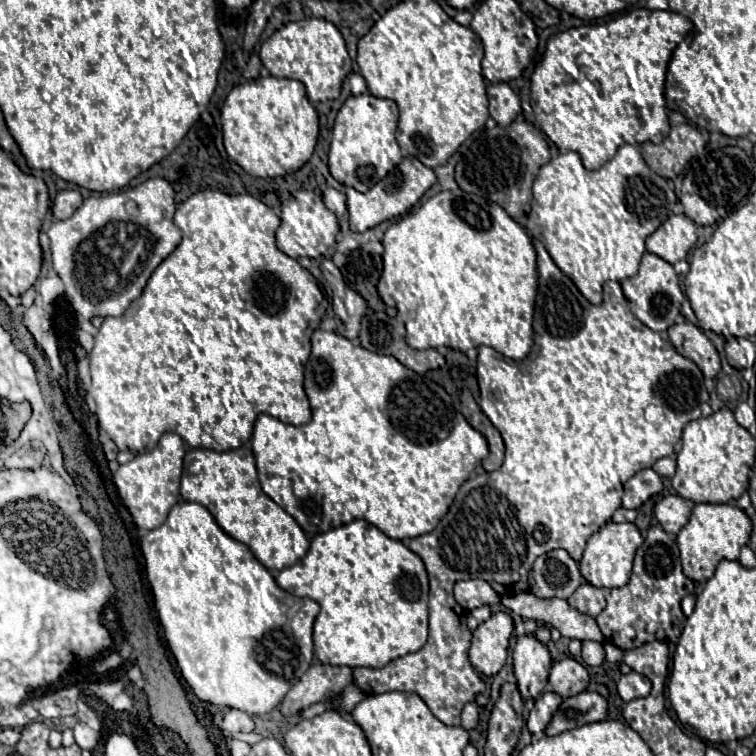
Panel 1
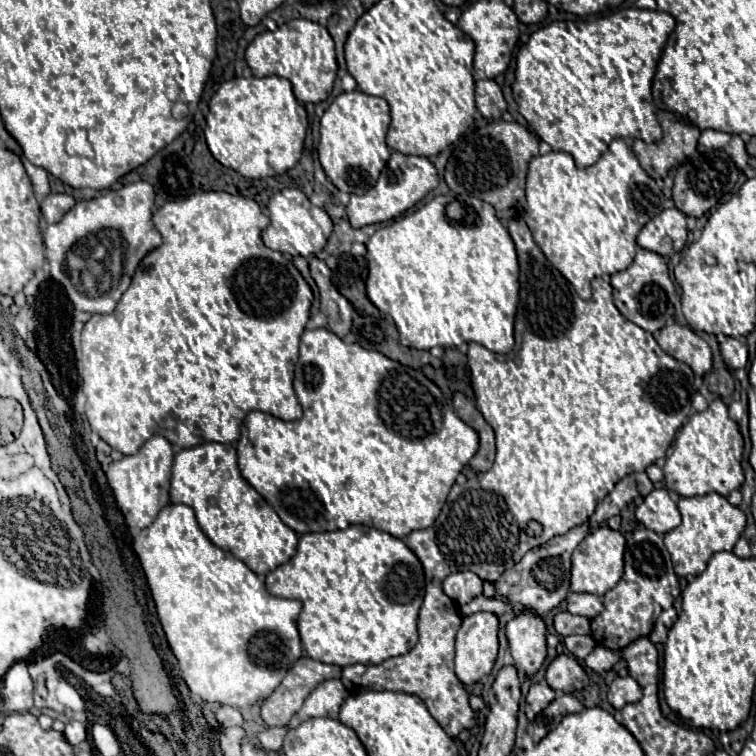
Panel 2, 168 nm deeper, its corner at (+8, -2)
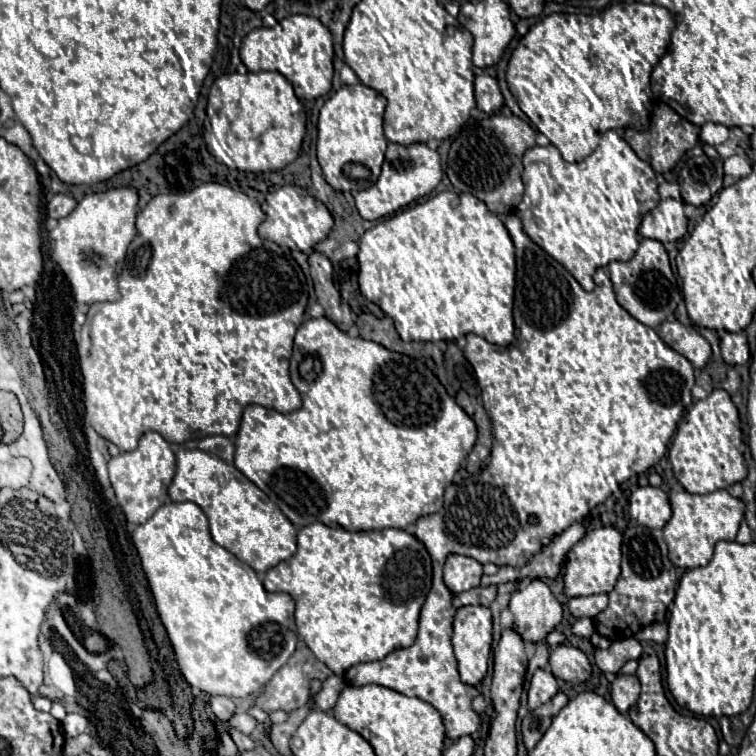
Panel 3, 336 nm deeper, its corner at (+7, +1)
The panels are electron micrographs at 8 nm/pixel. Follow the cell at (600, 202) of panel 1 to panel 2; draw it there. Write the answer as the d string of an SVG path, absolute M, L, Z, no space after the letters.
M622 138L610 142L608 150L600 160L588 168L578 168L574 158L566 152L548 152L536 156L530 162L526 176L526 206L524 222L528 224L536 244L548 258L548 262L560 270L560 274L576 288L576 294L582 300L592 296L590 282L602 274L616 274L626 270L638 250L636 236L638 232L664 210L664 194L656 182L640 168L636 154L628 148Z

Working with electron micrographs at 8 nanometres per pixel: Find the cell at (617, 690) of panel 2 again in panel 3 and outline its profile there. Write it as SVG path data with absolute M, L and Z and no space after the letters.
M617 675L611 683L611 699L621 713L627 713L639 699L641 685L633 675Z

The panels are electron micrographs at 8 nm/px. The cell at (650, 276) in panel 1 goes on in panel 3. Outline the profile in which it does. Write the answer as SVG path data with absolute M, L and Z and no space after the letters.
M641 239L639 249L633 259L621 263L621 261L611 261L609 263L609 273L613 279L613 289L617 295L617 301L625 311L629 311L637 321L645 323L647 327L657 327L667 319L669 313L673 313L681 301L679 289L677 289L677 279L671 271L669 257L665 247L655 241L655 239Z

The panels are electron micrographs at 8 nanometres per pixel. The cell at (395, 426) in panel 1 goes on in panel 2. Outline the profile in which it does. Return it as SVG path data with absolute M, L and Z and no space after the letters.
M326 328L304 330L304 334L300 338L300 360L296 364L294 386L296 386L296 396L302 404L304 416L296 422L284 422L284 420L274 418L272 414L248 412L242 422L242 436L236 444L238 466L242 468L240 470L242 476L276 510L280 520L298 534L330 532L336 528L346 528L350 524L362 524L362 526L372 526L376 530L388 532L390 536L400 538L400 540L404 540L414 530L430 528L434 524L434 520L438 518L438 514L446 502L446 496L448 496L452 484L456 482L456 476L462 472L462 468L478 452L478 446L480 446L478 434L456 416L454 408L446 402L440 388L432 380L428 380L422 372L418 376L414 370L402 366L400 362L386 358L384 354L380 354L376 350L364 350L358 344L344 344L334 332L330 332Z

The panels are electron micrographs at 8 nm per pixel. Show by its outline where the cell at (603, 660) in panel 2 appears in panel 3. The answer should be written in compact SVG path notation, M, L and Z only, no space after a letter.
M629 637L629 639L621 639L611 643L609 649L597 649L595 651L595 663L601 671L605 673L619 673L619 669L631 661L631 659L639 659L643 647L637 639Z

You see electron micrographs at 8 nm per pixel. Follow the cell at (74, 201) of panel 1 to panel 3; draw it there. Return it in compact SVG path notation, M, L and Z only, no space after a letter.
M55 195L51 199L51 203L49 203L49 209L51 209L53 217L61 219L61 217L69 215L75 209L75 205L77 205L77 201L73 197L69 197L69 195Z

